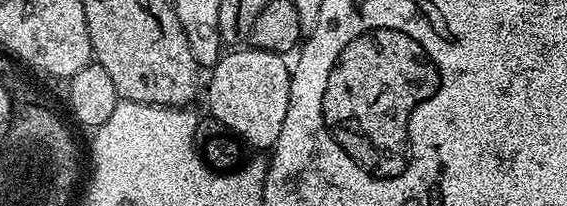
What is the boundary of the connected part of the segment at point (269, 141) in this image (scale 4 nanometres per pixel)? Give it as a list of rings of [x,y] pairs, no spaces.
[[[235,48],[230,52],[224,53],[220,57],[219,61],[214,66],[210,67],[209,74],[211,79],[207,82],[207,106],[209,109],[210,117],[215,118],[221,124],[225,124],[225,128],[229,128],[236,134],[237,137],[243,139],[244,143],[248,147],[256,146],[256,151],[267,152],[270,151],[271,147],[274,146],[277,136],[281,136],[281,124],[285,124],[285,112],[289,112],[289,88],[291,87],[291,71],[292,67],[289,65],[288,59],[281,54],[274,54],[268,50],[257,50],[254,48]]]

